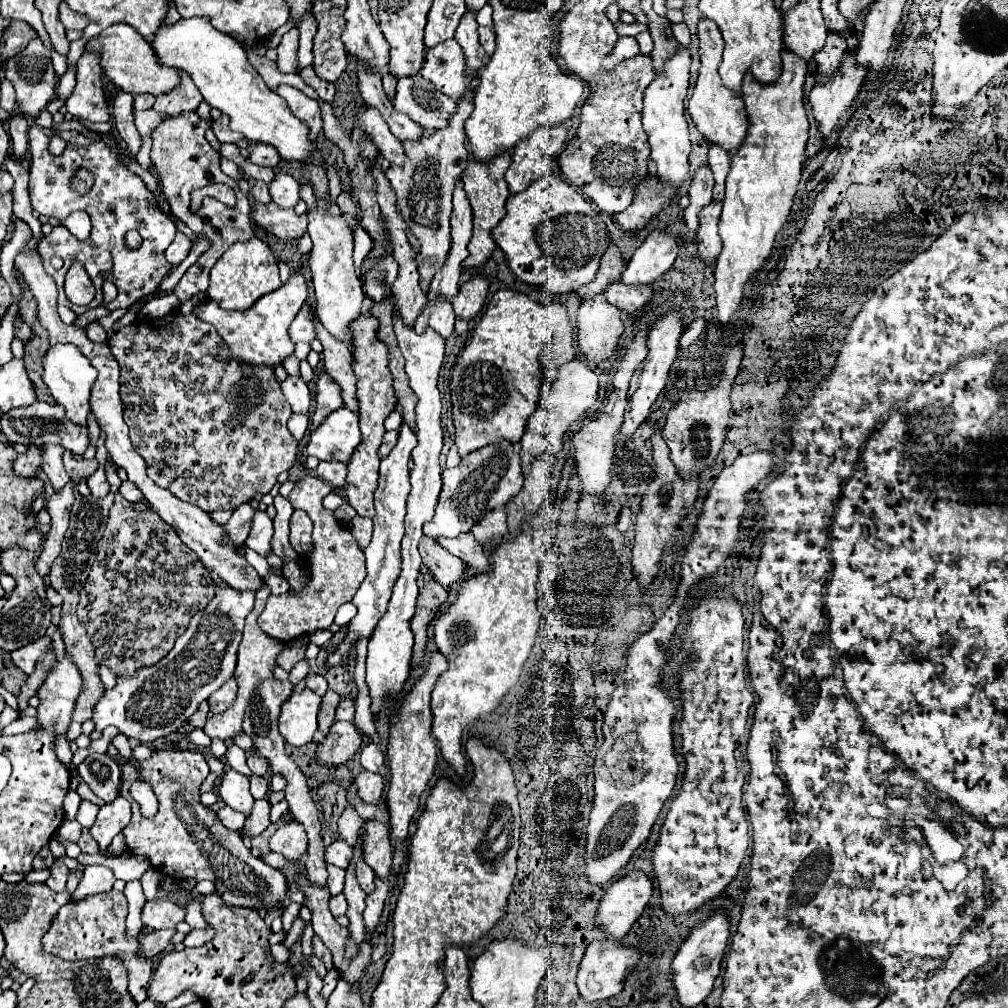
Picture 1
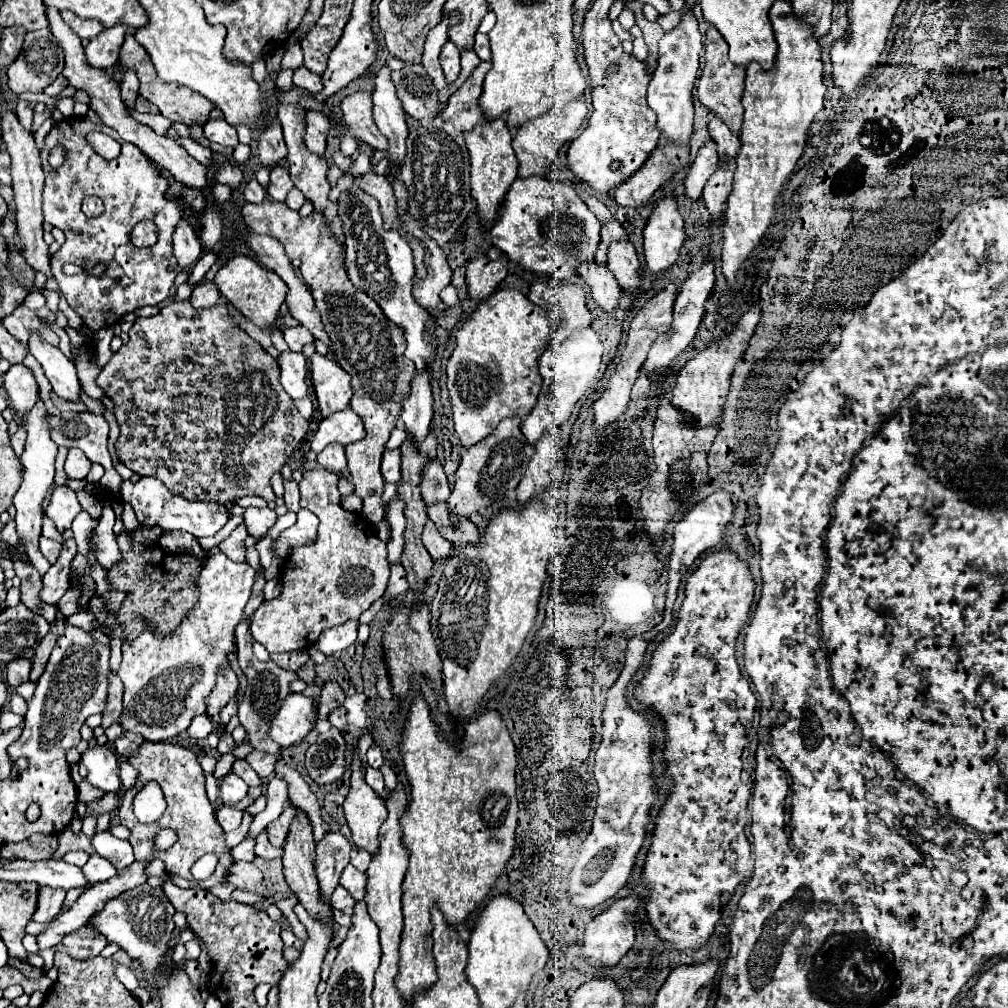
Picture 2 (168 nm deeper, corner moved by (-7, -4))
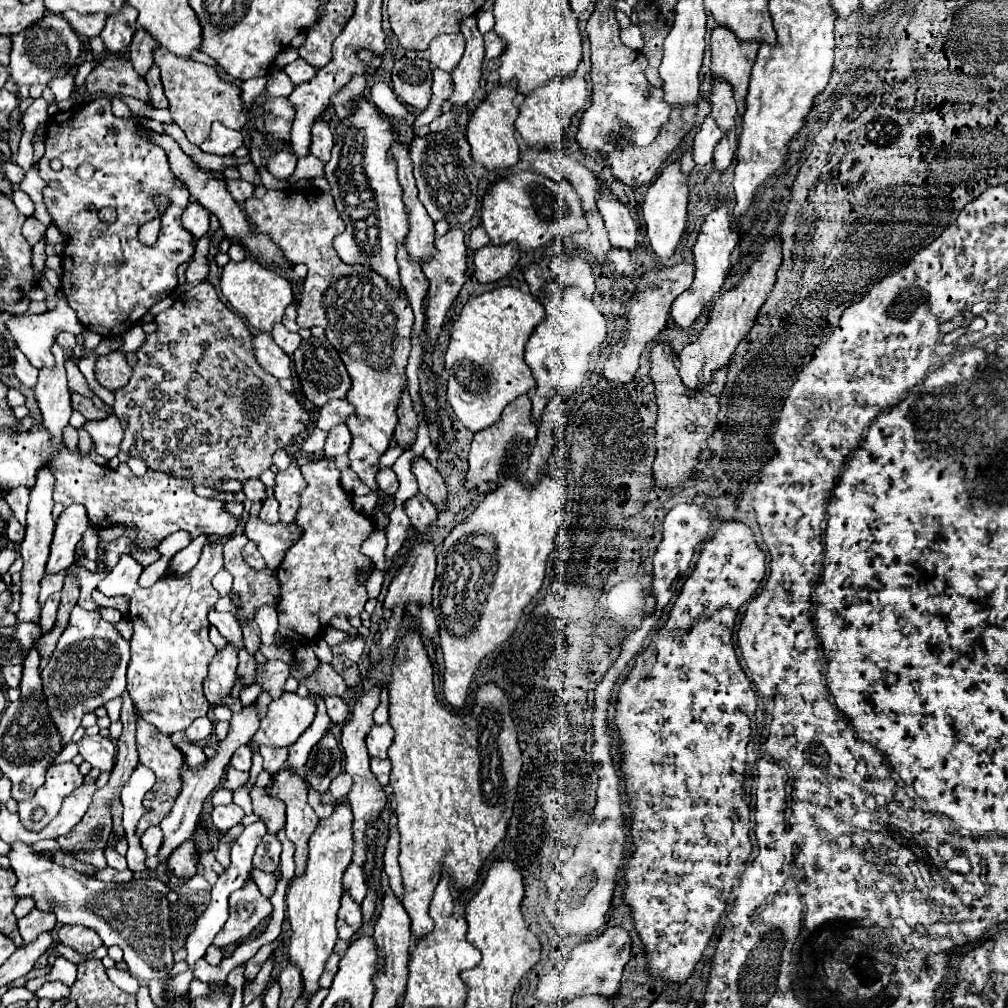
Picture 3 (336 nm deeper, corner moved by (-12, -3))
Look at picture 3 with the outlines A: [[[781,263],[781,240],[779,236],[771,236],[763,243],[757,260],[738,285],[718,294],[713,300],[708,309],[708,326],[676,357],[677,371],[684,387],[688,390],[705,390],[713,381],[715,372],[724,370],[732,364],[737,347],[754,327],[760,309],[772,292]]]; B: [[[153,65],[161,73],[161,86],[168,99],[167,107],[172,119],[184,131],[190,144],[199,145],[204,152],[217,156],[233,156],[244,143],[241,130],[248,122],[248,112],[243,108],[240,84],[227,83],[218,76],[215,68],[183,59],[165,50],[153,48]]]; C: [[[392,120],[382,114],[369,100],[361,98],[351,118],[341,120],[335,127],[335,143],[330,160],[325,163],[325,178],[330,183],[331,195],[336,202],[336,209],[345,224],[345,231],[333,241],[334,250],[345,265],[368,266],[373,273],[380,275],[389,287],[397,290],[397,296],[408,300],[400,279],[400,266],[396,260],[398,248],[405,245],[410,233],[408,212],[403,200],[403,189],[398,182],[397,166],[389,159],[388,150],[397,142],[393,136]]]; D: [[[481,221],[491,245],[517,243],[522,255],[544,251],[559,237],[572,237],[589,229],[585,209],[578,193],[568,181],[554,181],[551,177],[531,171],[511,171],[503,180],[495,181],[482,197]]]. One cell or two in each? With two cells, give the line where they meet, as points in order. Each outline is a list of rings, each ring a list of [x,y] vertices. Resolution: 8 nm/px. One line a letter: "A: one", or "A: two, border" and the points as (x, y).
A: one
B: two, border (240, 130), (215, 121), (210, 126), (200, 145)
C: one
D: one

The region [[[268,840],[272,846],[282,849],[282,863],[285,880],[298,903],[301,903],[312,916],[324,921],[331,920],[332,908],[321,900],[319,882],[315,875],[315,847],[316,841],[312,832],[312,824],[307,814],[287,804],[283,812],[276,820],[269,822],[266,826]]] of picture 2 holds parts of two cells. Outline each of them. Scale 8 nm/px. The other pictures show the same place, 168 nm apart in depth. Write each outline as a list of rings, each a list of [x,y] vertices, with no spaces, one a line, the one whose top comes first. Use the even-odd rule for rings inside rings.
[[[287,804],[281,815],[267,824],[267,836],[272,846],[282,849],[289,832],[289,826],[295,819],[295,815],[297,815],[297,809],[293,805]]]
[[[297,809],[297,815],[295,815],[295,819],[292,820],[289,826],[289,832],[282,847],[285,880],[298,903],[301,903],[307,909],[307,912],[310,912],[312,916],[328,921],[331,920],[332,908],[321,900],[319,882],[317,881],[314,868],[315,847],[316,841],[312,832],[312,824],[307,814]]]

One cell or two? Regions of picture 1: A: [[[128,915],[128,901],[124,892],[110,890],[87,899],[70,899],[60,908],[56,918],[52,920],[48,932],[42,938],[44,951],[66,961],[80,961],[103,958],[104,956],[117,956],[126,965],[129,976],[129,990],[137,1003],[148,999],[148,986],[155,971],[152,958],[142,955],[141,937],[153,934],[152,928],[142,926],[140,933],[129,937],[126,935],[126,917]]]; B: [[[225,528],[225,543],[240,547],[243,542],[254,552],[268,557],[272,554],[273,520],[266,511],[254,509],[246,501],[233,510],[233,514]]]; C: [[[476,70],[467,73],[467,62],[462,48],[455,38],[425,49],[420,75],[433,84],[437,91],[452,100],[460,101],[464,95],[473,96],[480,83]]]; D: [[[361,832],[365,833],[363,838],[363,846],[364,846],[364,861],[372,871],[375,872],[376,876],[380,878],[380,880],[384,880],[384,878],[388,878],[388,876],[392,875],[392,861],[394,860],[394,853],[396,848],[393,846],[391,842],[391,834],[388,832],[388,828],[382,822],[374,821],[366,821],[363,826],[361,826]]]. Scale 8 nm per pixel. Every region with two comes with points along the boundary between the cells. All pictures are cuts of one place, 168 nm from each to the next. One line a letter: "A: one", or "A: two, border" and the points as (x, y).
A: one
B: two, border (256, 510), (252, 514), (251, 527), (245, 541)
C: one
D: one

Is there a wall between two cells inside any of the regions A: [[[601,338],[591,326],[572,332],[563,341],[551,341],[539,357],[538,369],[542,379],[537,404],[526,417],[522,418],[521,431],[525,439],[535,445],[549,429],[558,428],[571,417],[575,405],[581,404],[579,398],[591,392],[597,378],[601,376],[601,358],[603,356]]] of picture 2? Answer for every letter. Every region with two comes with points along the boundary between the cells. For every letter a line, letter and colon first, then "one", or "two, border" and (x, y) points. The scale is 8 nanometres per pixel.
A: one

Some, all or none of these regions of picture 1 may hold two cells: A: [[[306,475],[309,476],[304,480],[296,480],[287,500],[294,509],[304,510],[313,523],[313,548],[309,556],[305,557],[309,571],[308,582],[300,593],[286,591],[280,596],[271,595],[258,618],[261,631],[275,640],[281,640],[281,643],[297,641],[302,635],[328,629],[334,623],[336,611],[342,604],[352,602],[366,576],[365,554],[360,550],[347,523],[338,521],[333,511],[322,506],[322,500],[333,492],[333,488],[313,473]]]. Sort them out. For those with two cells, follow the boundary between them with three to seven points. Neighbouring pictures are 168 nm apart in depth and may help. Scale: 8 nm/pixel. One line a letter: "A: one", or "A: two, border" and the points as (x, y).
A: one

